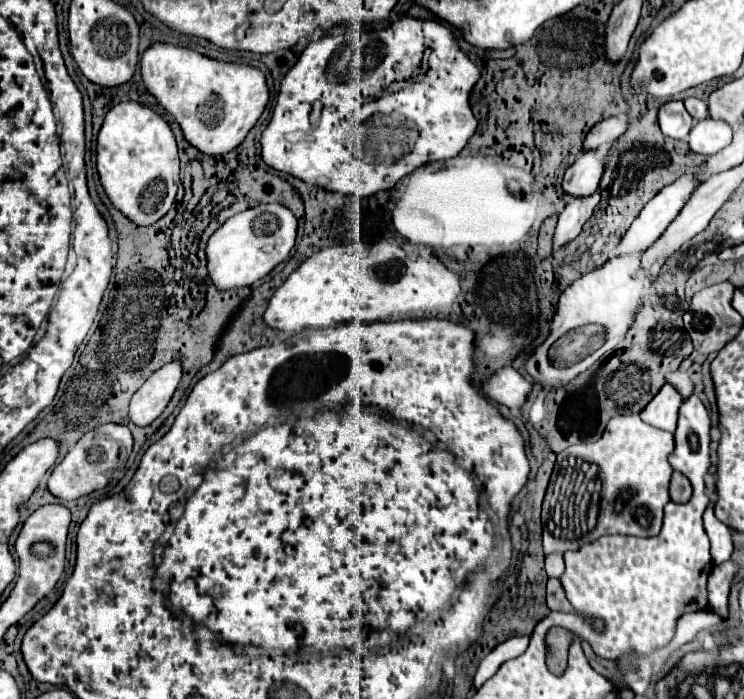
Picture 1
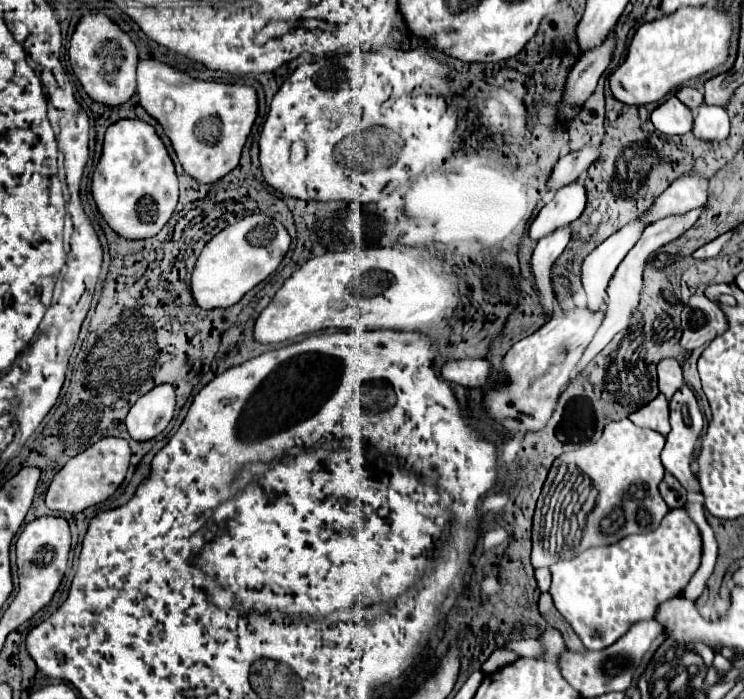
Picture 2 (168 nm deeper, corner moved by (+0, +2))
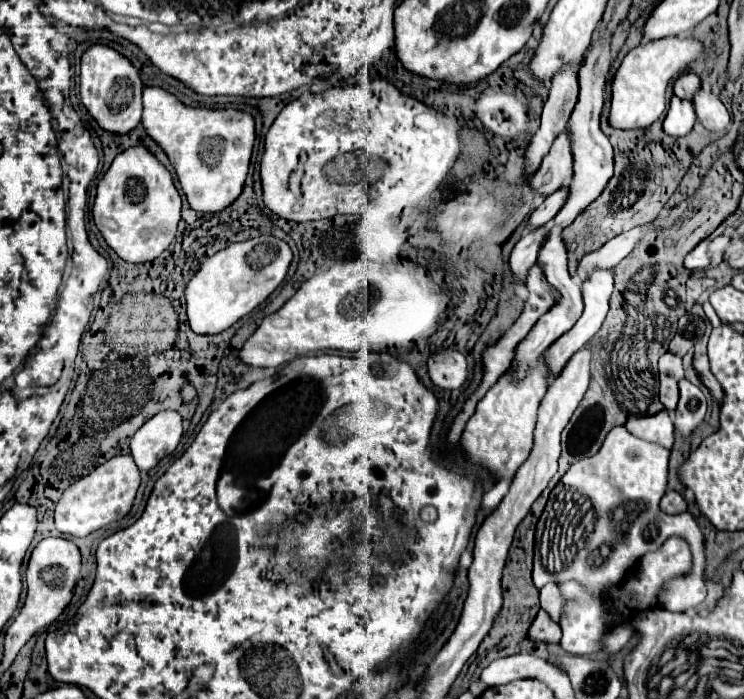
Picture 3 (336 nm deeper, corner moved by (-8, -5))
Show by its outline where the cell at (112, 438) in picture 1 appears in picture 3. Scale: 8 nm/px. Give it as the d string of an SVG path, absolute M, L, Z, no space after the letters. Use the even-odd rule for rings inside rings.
M131 456L111 458L109 462L95 468L89 476L77 480L63 492L63 496L55 508L55 528L61 534L83 538L95 530L105 528L109 522L121 520L123 516L129 514L129 510L133 506L139 482L141 482L141 472L135 466Z

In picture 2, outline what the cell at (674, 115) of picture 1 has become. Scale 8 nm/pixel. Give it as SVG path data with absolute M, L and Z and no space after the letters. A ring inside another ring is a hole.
M671 95L651 113L651 123L665 135L685 135L693 129L693 115L675 95Z

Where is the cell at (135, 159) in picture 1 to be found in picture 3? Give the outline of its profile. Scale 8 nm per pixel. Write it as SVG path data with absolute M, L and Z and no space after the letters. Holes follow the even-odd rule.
M143 146L119 154L97 186L93 220L107 246L125 262L155 260L175 238L181 218L181 196L167 168Z

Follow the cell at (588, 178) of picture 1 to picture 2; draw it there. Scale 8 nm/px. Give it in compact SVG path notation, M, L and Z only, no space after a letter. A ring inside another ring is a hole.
M583 171L577 181L557 189L555 197L533 219L533 223L529 227L531 239L541 239L541 237L549 235L551 231L555 231L567 223L573 223L583 213L585 201L587 201L587 191L583 185L585 175L587 173Z

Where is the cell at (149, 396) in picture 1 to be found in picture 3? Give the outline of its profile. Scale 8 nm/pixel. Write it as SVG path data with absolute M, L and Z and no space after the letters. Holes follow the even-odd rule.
M163 410L147 420L131 440L131 456L141 472L149 472L161 458L171 454L181 442L181 416L173 410Z

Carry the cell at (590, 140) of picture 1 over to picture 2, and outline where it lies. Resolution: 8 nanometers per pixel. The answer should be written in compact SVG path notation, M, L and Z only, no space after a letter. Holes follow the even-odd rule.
M585 145L581 147L579 151L569 151L567 155L563 155L557 165L555 165L555 171L551 173L551 179L549 179L549 189L551 191L557 191L559 187L575 181L579 177L581 171L585 171L597 157L599 157L599 147L593 147L593 145Z

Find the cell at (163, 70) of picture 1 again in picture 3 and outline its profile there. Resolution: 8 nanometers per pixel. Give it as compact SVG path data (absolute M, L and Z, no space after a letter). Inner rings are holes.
M145 88L141 124L147 136L151 136L167 154L185 198L195 212L219 214L239 198L249 172L255 140L255 122L251 114L233 108L189 108L161 88Z

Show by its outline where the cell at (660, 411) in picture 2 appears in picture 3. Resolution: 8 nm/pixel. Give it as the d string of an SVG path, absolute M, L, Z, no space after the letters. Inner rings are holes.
M661 410L653 416L645 416L645 418L631 418L625 422L625 428L647 442L659 444L667 450L671 450L673 446L673 422L667 410Z

